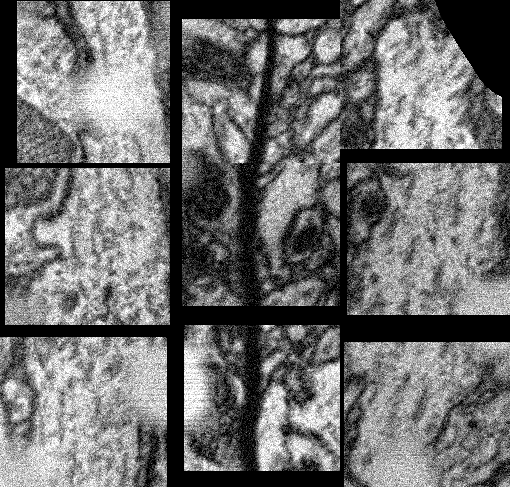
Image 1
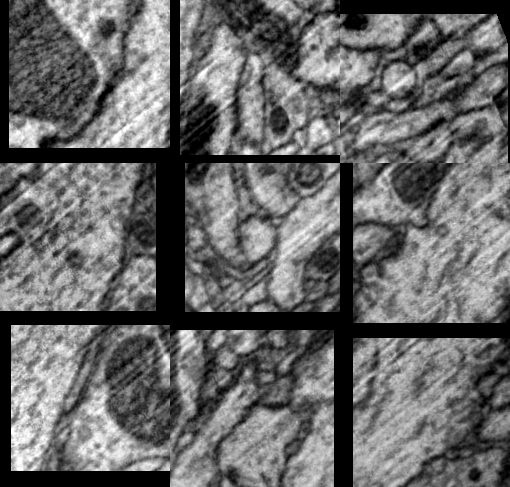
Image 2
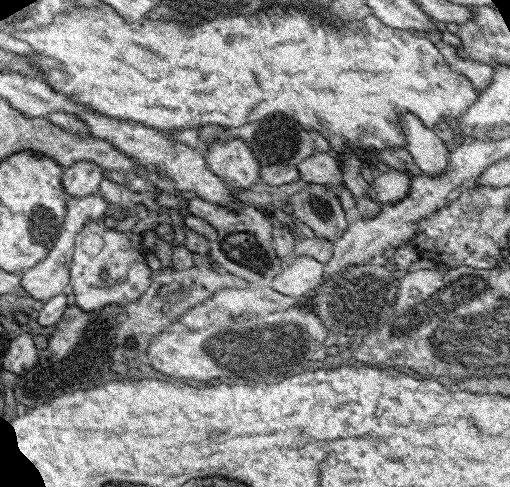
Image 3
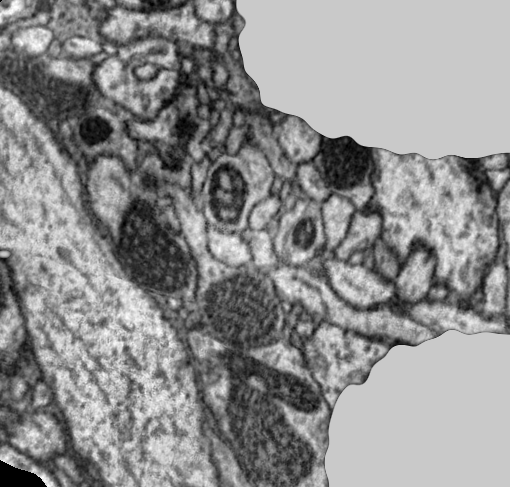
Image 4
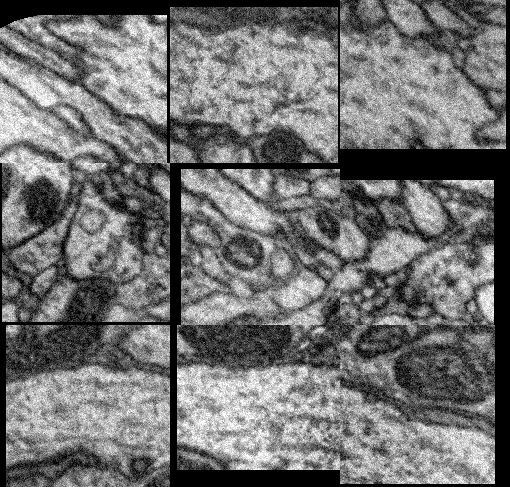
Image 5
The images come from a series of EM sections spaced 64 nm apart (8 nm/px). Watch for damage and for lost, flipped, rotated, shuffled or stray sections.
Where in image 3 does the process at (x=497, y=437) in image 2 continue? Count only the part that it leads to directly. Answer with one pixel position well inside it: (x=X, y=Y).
(x=448, y=12)

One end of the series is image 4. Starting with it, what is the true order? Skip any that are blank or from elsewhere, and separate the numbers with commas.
4, 3, 5, 1, 2

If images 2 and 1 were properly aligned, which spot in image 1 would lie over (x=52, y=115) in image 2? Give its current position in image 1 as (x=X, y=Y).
(x=36, y=203)

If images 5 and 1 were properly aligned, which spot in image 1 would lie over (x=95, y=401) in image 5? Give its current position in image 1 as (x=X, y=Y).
(x=123, y=58)

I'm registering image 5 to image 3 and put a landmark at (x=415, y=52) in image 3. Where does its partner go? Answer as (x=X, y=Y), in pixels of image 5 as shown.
(x=430, y=67)

